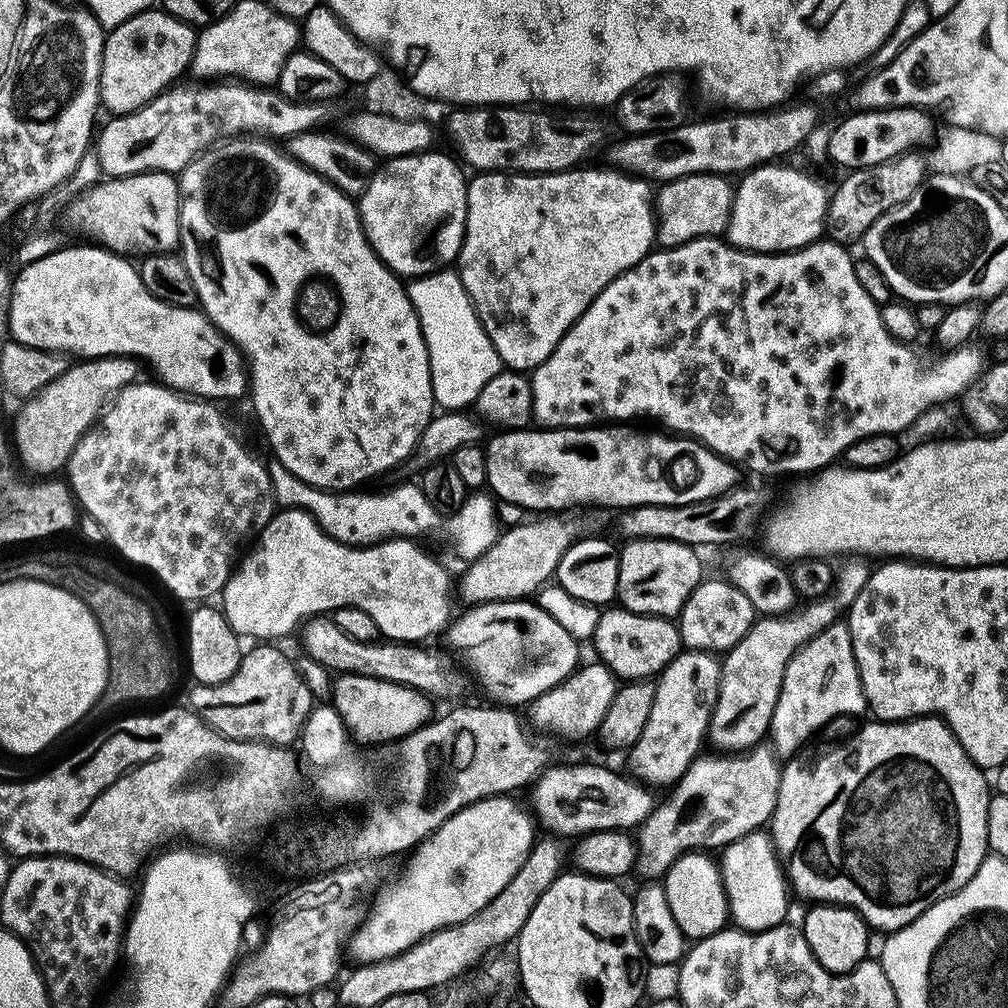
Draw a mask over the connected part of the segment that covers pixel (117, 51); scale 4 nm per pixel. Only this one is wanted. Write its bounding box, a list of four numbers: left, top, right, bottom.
[100,10,197,117]

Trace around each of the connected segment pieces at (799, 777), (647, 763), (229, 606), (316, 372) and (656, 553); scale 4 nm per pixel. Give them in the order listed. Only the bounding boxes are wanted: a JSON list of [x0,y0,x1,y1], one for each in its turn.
[[770,716,993,934],[628,651,722,789],[222,508,454,645],[178,134,438,493],[618,540,706,621]]

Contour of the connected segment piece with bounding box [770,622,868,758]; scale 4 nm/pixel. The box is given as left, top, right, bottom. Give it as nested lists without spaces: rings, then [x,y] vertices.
[[[841,622],[818,634],[818,638],[800,649],[794,662],[790,662],[786,670],[786,682],[782,682],[778,710],[774,710],[771,747],[781,758],[795,757],[796,751],[827,724],[843,716],[860,716],[867,712],[868,703],[862,690],[862,678],[858,674],[858,662],[854,658],[852,635],[847,623]]]

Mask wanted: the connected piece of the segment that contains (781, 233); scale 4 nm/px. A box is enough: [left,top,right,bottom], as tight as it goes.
[726,162,830,254]

